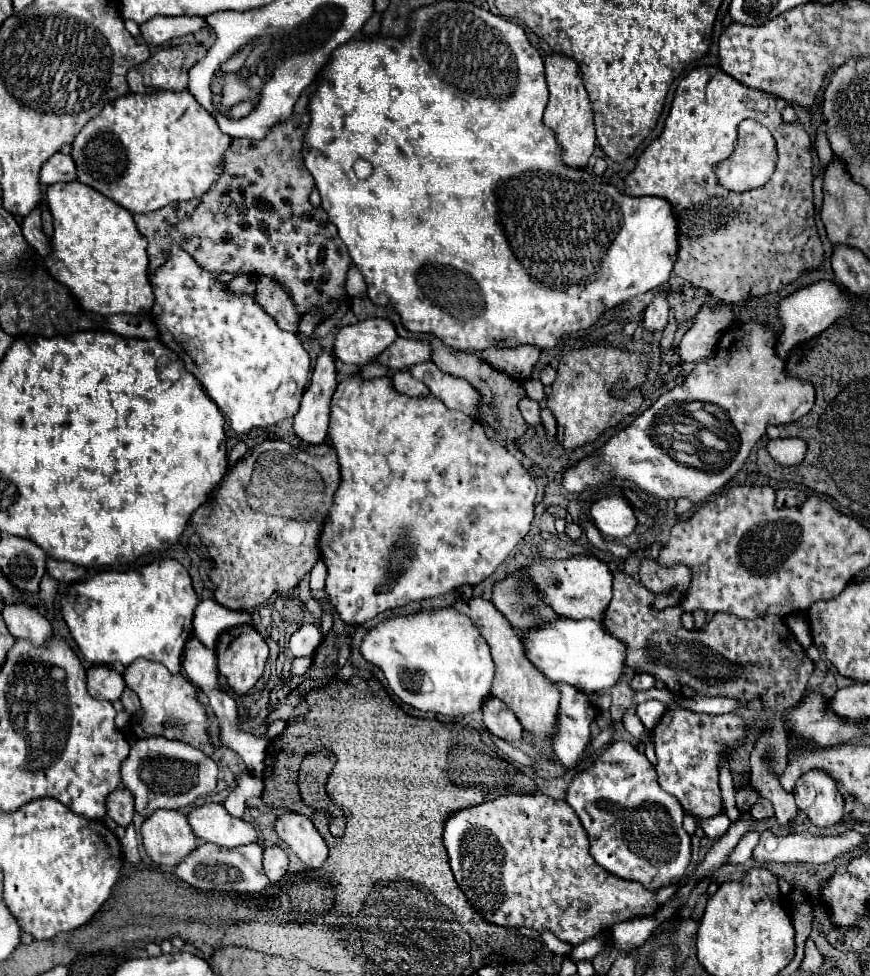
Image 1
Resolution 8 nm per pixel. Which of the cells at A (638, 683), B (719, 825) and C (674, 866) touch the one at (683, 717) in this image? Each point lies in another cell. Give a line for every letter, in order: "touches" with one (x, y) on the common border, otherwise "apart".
A: apart
B: touches (713, 815)
C: touches (668, 792)

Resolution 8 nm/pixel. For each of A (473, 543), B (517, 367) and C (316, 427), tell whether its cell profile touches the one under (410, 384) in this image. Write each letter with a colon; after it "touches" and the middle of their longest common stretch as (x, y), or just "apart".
A: touches (405, 393)
B: apart
C: apart

